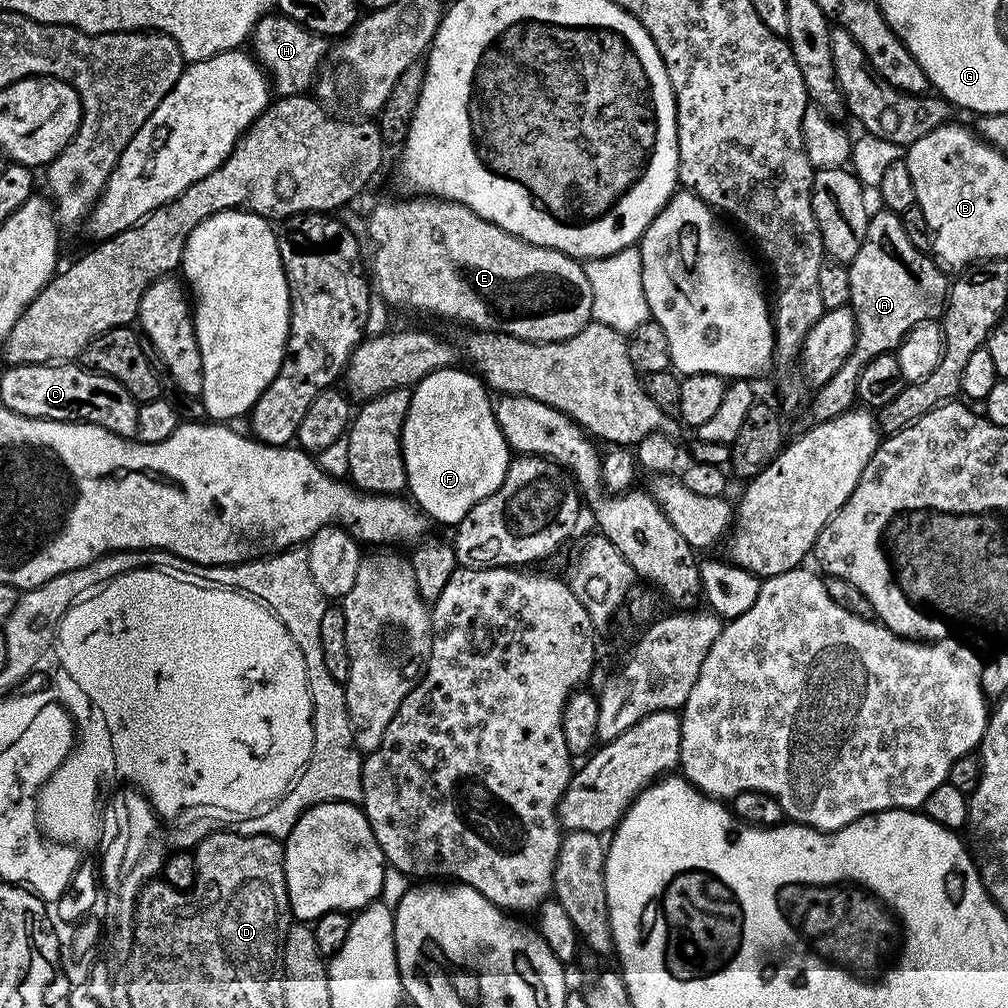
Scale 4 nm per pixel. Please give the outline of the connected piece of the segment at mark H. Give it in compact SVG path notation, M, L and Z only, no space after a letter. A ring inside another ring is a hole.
M283 14L261 16L250 37L251 55L270 77L271 87L277 97L299 96L313 87L320 65L330 47L325 37L304 28L296 20Z

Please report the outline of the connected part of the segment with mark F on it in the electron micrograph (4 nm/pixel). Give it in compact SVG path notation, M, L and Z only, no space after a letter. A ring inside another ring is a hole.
M453 366L428 372L426 378L419 380L411 389L410 410L400 435L408 479L407 491L412 492L415 507L425 517L433 516L438 523L449 526L460 524L462 518L466 518L466 514L482 502L482 498L494 494L494 490L502 486L510 459L508 443L496 421L493 397L479 375L468 371L463 372L460 366Z

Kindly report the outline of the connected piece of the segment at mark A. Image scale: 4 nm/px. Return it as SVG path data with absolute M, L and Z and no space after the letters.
M879 211L869 215L862 246L858 246L858 254L854 254L848 264L848 302L856 319L854 350L850 358L842 362L838 374L815 391L812 412L817 421L833 420L853 411L858 400L858 374L862 374L866 362L878 354L895 352L914 326L943 317L944 306L948 303L950 280L944 277L945 269L929 253L919 252L914 242L906 238L906 230L902 230L897 213Z

